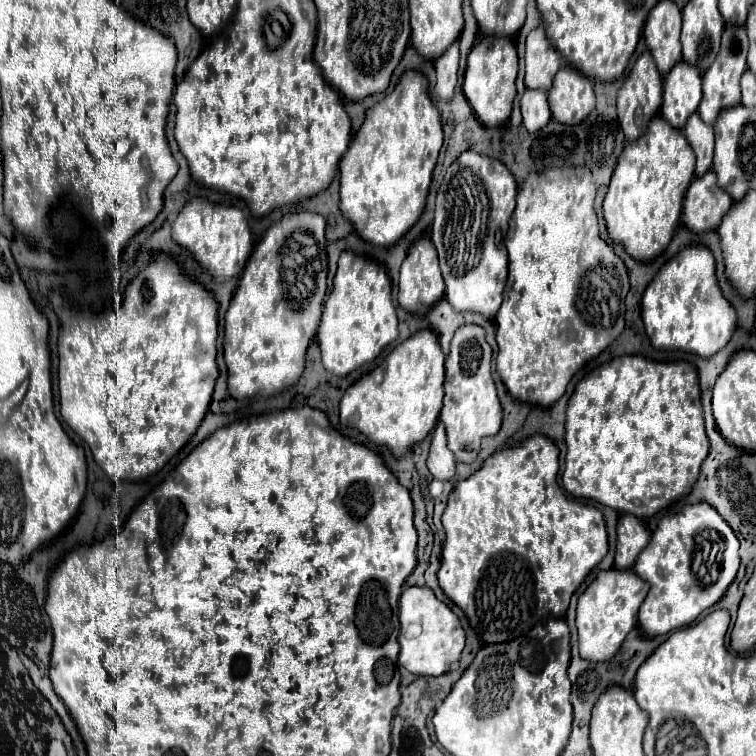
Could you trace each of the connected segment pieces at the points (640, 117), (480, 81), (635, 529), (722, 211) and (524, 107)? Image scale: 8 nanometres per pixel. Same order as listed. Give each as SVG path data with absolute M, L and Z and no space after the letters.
M643 52L637 58L633 70L629 72L627 80L623 82L623 86L619 88L619 94L617 94L617 116L619 116L621 128L623 128L627 140L639 138L645 132L651 116L659 110L659 106L661 106L661 80L663 78L657 72L657 66L653 64L653 56L649 56L649 52Z
M481 36L477 38L465 70L463 94L471 104L475 116L485 126L501 126L507 122L515 100L517 78L517 48L509 36Z
M623 514L617 522L617 552L615 566L627 570L635 564L637 554L649 542L649 530L641 524L639 518L631 514Z
M709 170L705 176L695 178L685 194L683 224L697 234L717 230L731 206L733 198L717 184L717 174Z
M525 90L521 98L521 114L523 114L523 126L527 132L541 130L549 118L549 106L547 106L547 92L545 90Z

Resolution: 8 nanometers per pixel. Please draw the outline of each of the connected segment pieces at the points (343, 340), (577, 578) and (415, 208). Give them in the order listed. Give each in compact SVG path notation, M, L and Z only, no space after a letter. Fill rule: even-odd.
M351 250L341 252L339 268L333 278L333 290L323 304L323 314L321 314L321 322L319 322L317 336L315 336L319 350L321 350L321 360L323 360L325 370L337 376L347 376L349 372L357 370L365 362L375 360L379 352L395 338L397 338L397 314L391 302L391 282L389 282L385 266L371 258L359 256Z
M535 434L489 456L473 476L457 482L447 498L439 586L465 612L485 644L509 642L527 634L547 616L563 616L573 592L609 550L603 514L589 504L571 504L557 484L557 472L557 446L547 436Z
M405 70L393 92L365 112L365 120L339 164L341 212L353 222L357 234L375 246L395 244L421 216L429 194L431 172L443 146L443 128L437 106L429 96L427 78L419 70Z

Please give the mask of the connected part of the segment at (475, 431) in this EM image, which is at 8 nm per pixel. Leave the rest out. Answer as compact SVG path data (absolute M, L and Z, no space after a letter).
M477 324L461 326L451 340L451 352L445 362L445 398L441 422L447 430L449 450L459 462L473 462L479 442L501 428L501 404L491 378L491 346L485 342L485 330Z

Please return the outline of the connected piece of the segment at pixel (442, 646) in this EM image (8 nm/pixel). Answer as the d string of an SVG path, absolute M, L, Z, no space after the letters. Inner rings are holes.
M427 586L405 588L399 598L399 664L417 676L441 676L461 656L465 648L465 632L451 608L435 598Z

